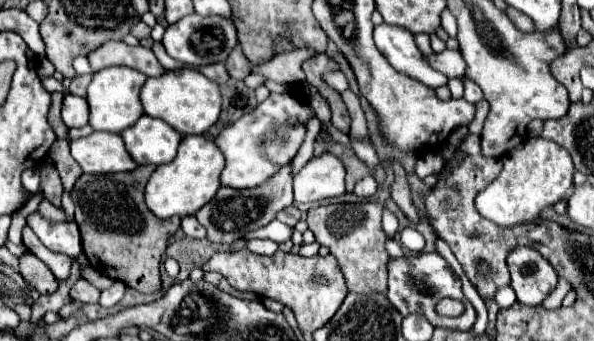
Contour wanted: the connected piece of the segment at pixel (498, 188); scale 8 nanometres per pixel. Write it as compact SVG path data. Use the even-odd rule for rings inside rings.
M542 137L526 139L524 143L514 147L514 151L508 151L506 157L502 157L502 161L504 169L500 177L494 183L490 183L484 191L480 191L476 197L478 213L502 227L536 221L542 209L564 199L566 191L574 187L574 163L570 159L570 153L558 143L550 143Z

